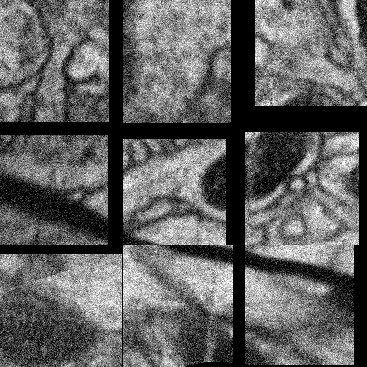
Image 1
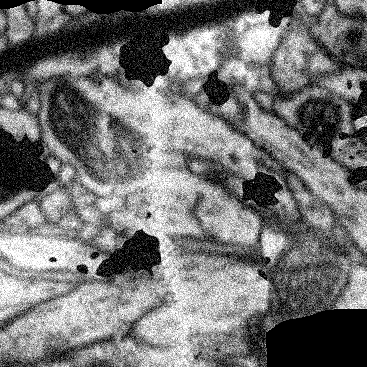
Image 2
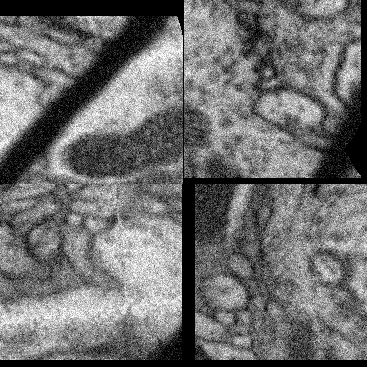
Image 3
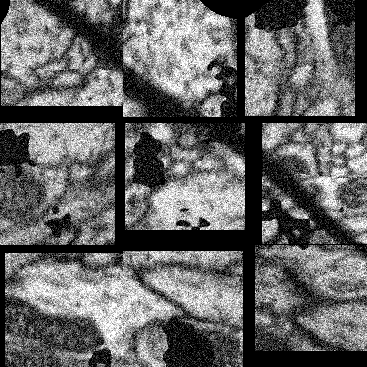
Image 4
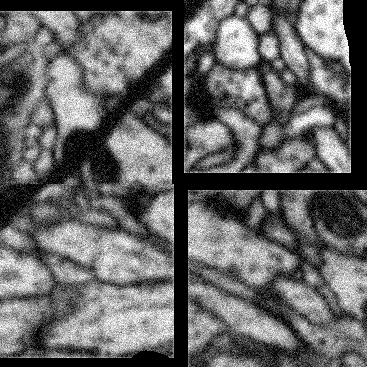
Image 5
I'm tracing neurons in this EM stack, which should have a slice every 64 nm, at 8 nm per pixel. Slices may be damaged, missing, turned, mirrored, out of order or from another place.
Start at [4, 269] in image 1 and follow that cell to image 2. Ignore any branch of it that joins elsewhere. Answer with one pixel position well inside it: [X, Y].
[119, 143]

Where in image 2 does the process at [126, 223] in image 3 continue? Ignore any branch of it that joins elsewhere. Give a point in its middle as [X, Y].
[174, 202]

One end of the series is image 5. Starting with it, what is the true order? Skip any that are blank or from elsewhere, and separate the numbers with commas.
5, 2, 1, 4, 3

